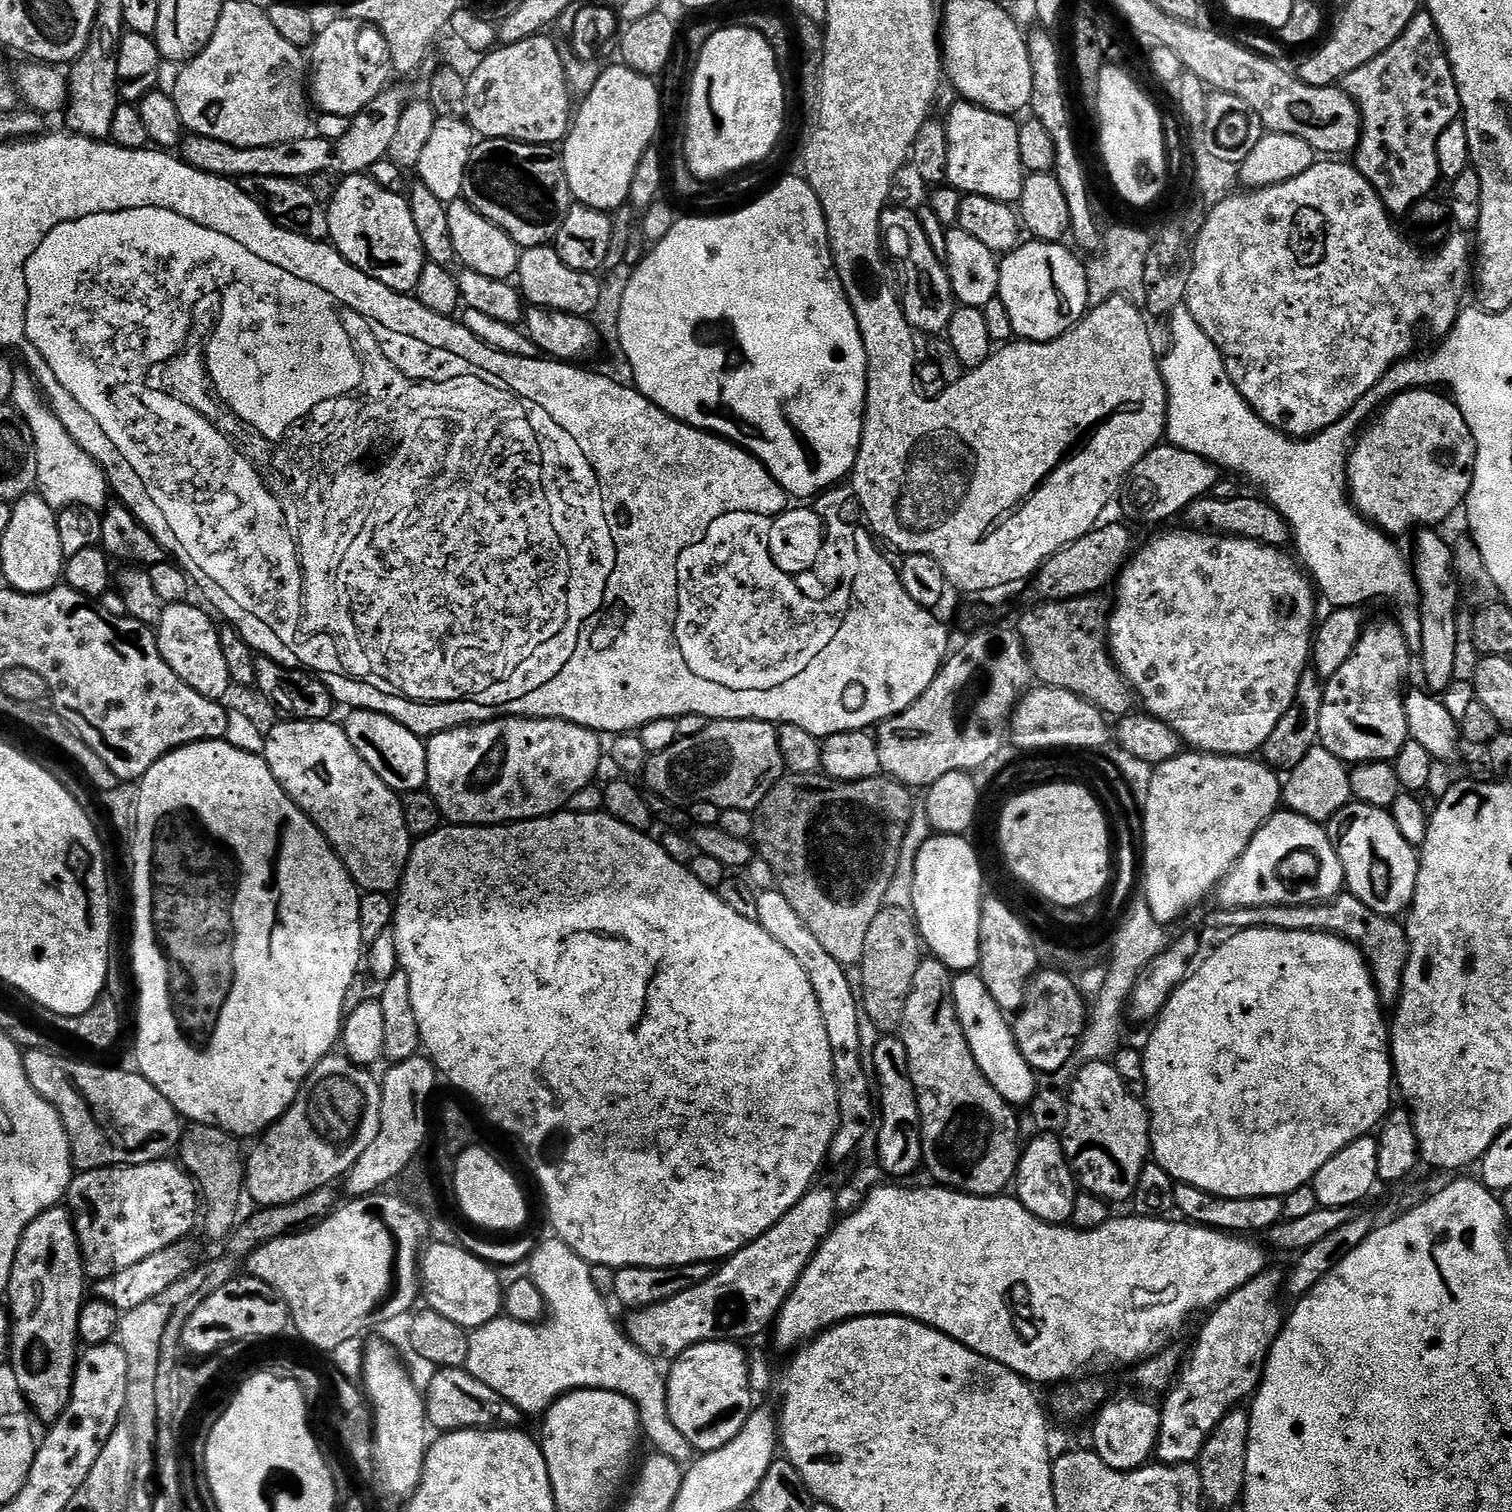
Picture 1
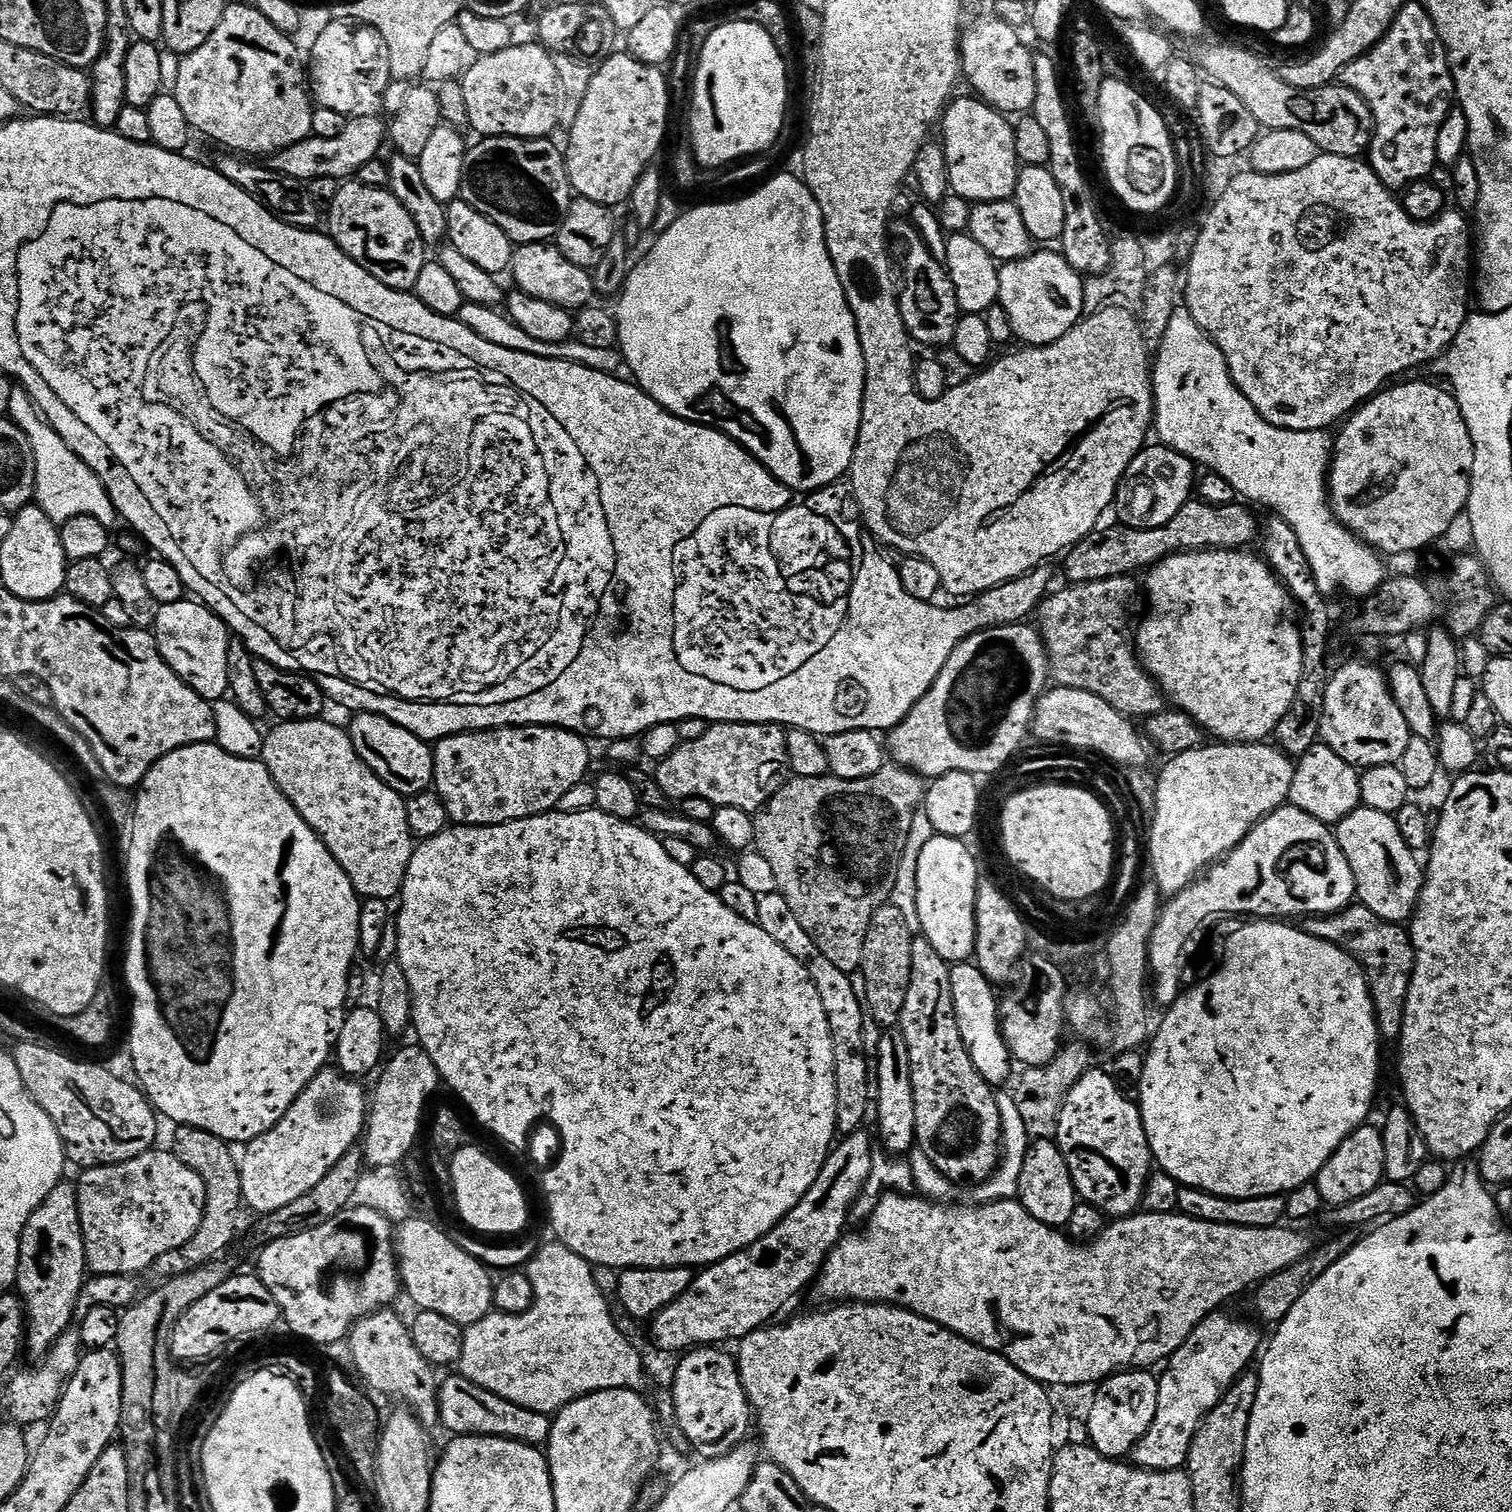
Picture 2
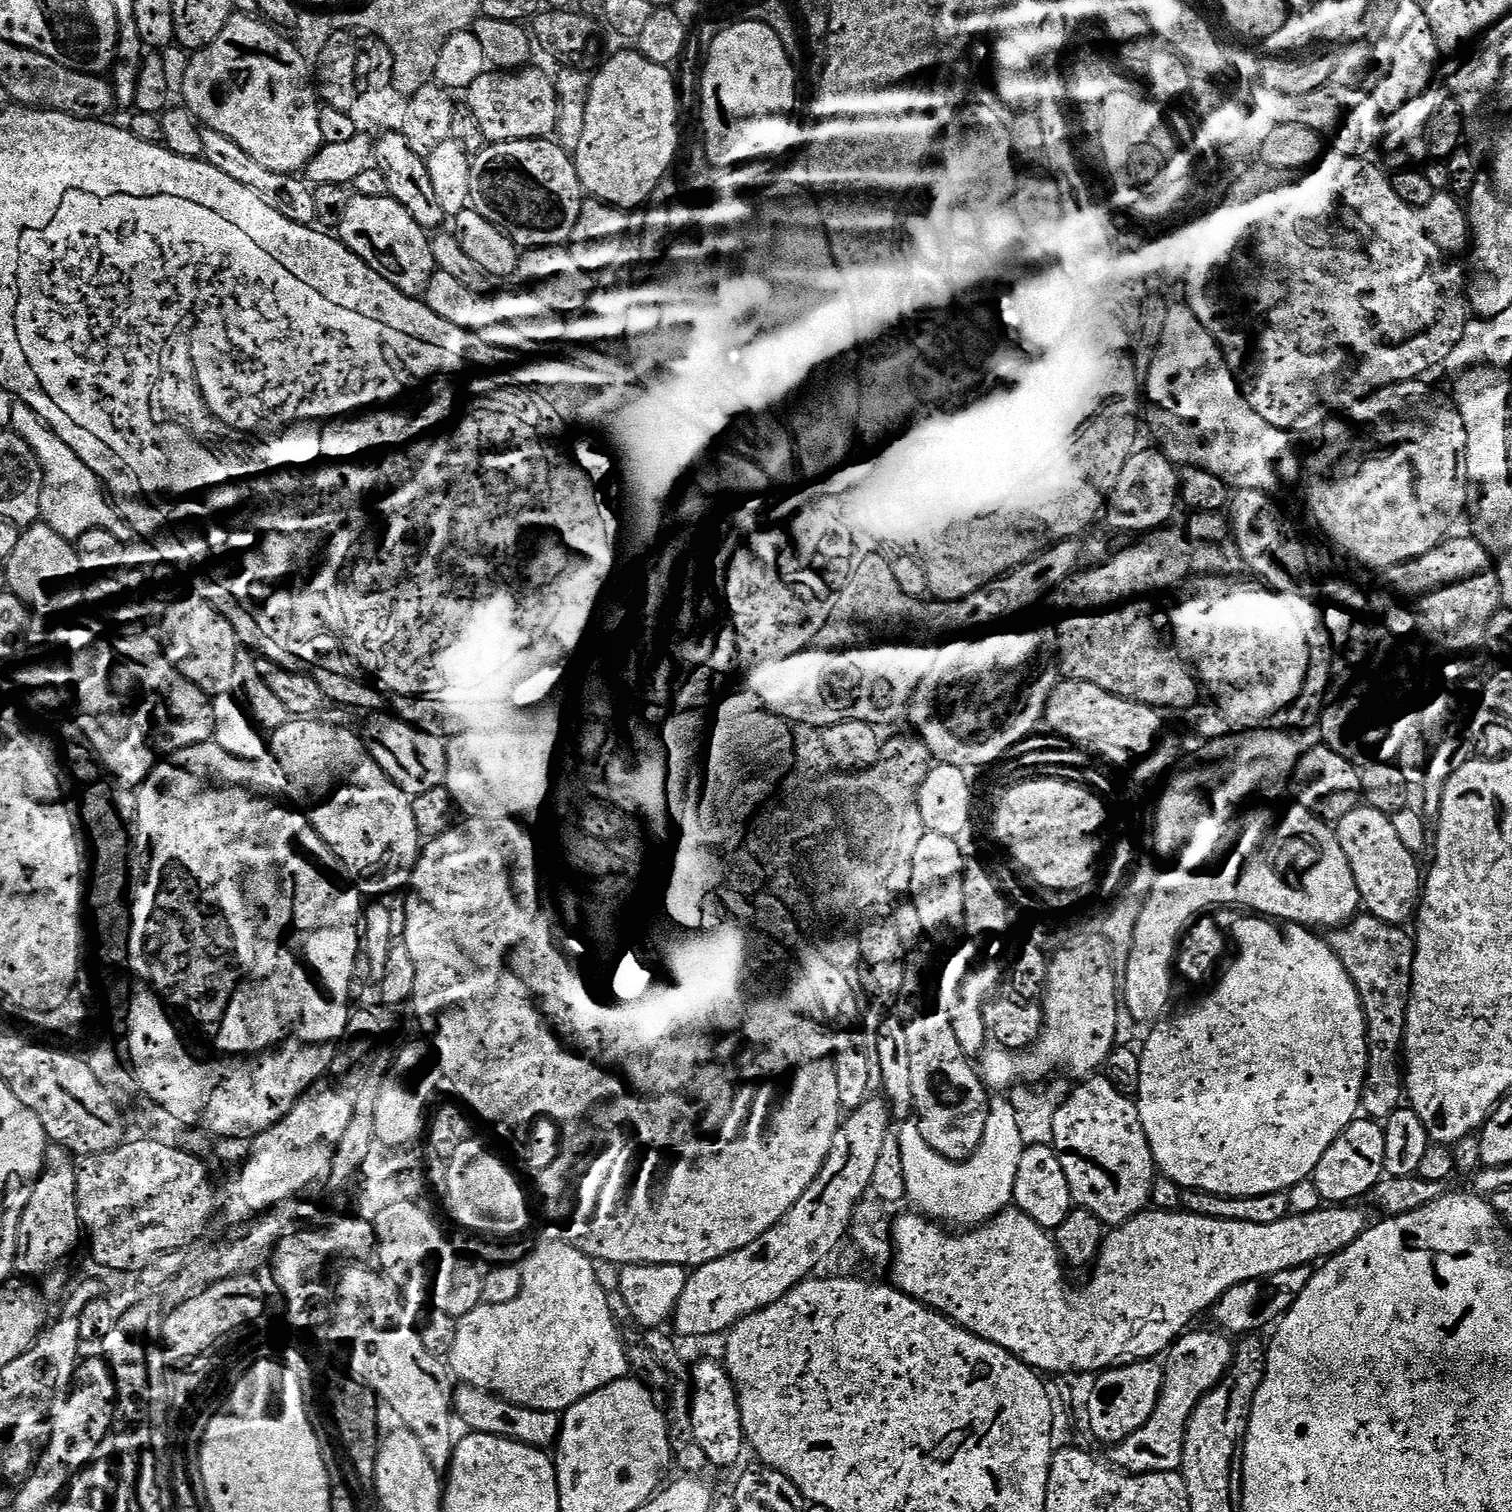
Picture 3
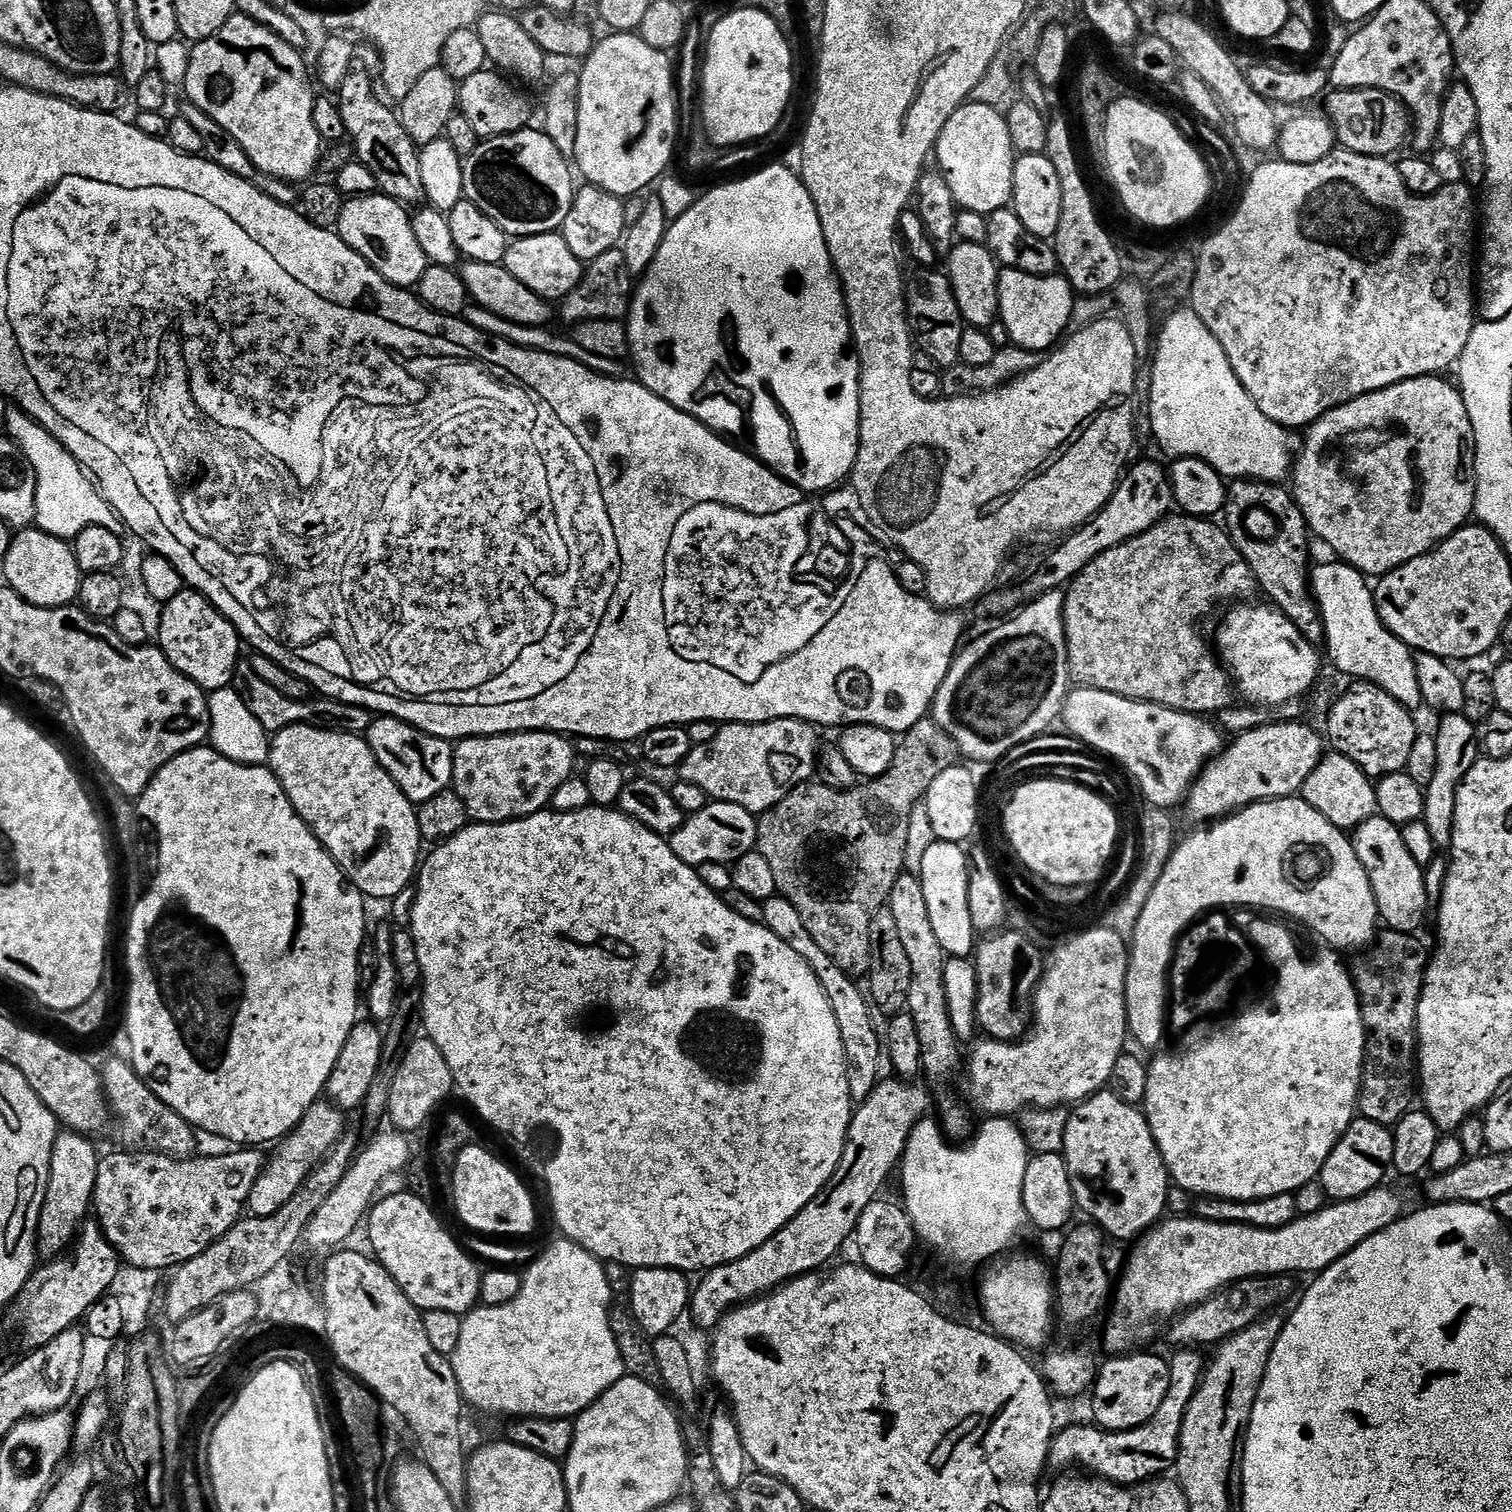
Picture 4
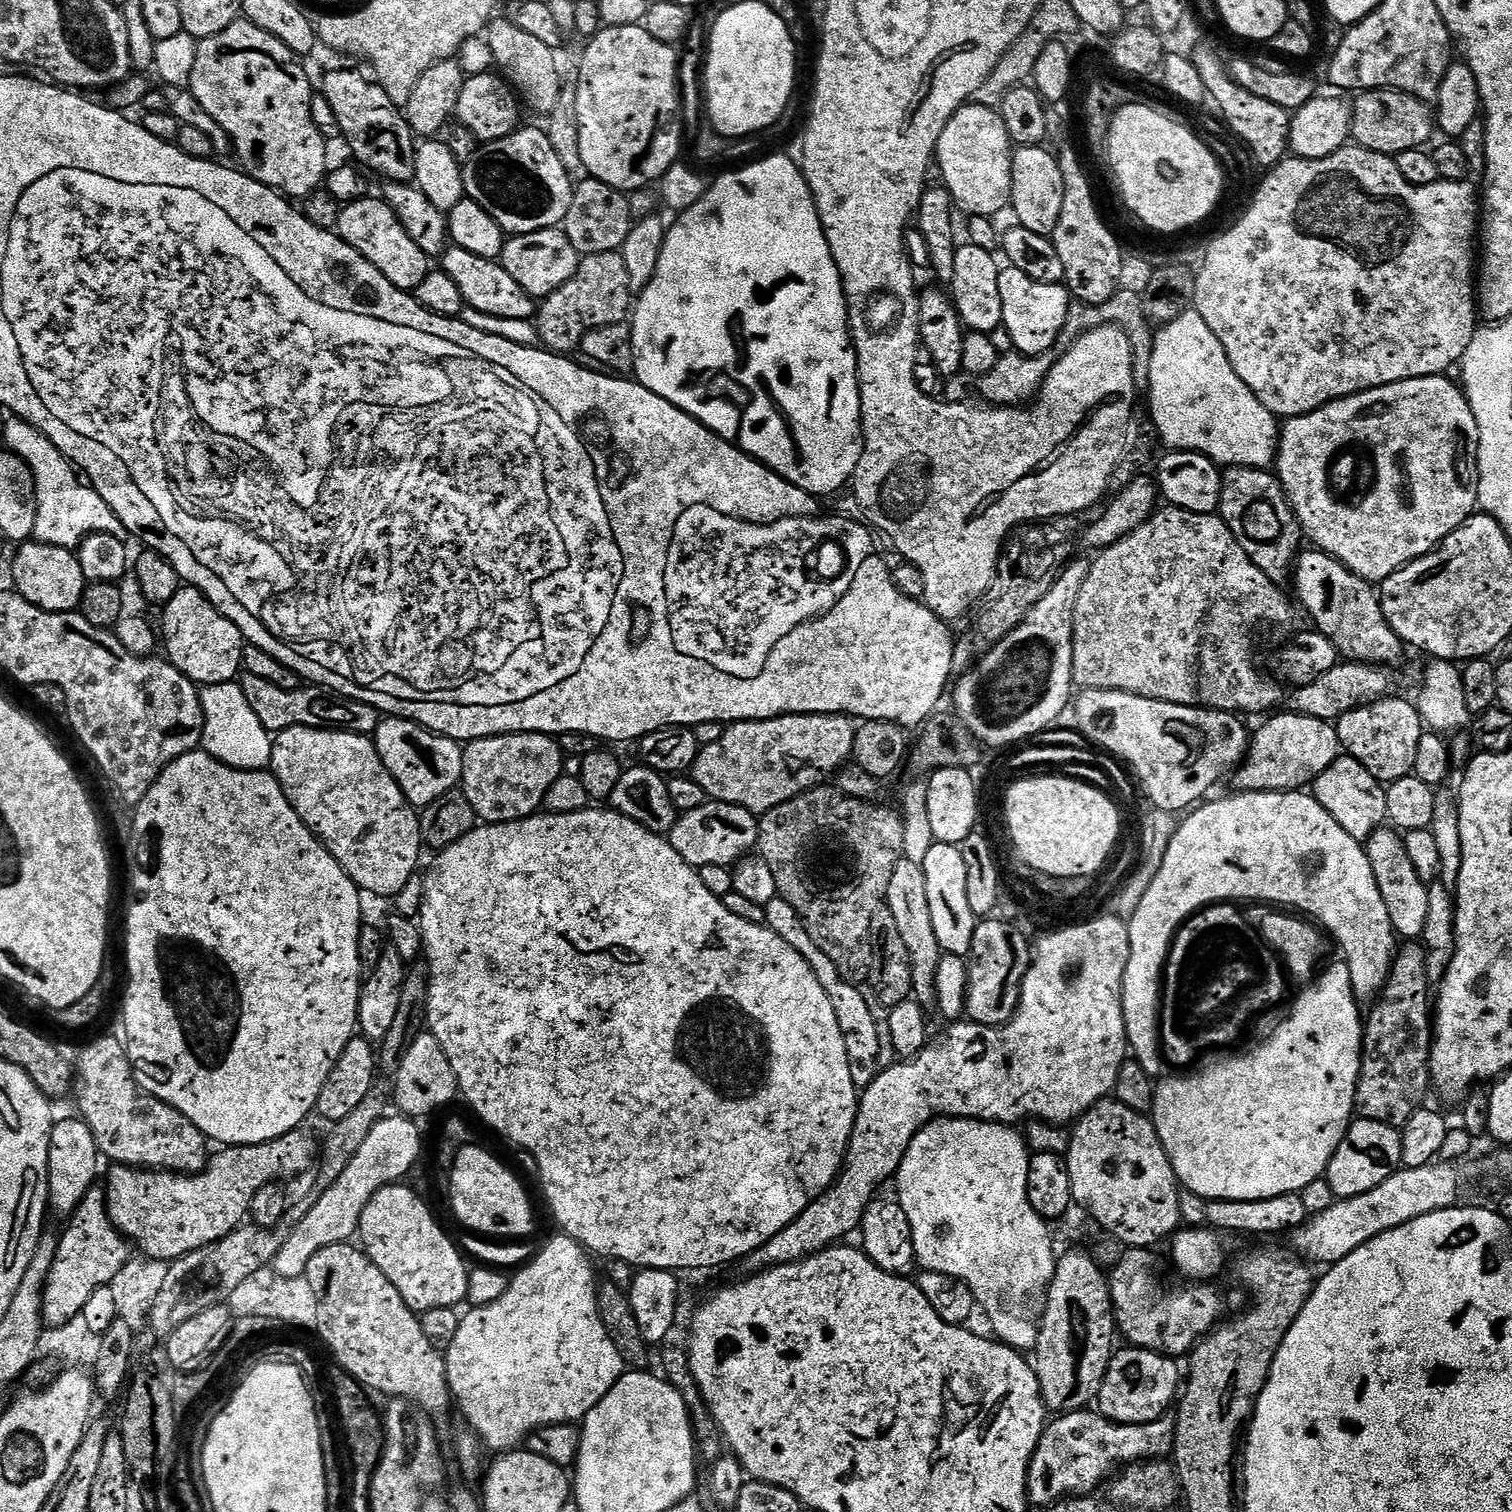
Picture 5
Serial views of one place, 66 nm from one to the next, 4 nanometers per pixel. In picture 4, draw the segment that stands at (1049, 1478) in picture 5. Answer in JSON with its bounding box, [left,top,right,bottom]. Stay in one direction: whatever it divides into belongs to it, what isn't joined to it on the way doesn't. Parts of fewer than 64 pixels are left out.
[1048,1350,1206,1486]

